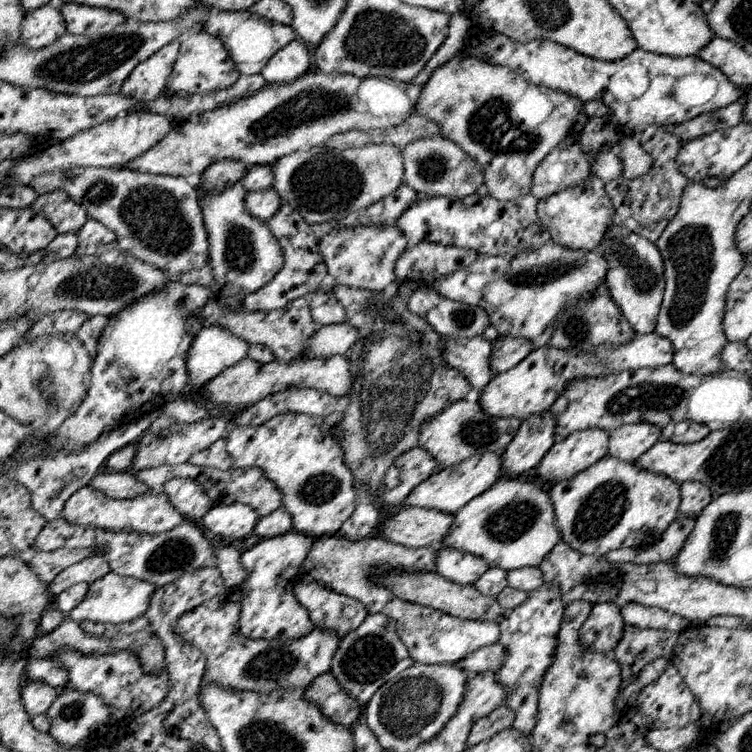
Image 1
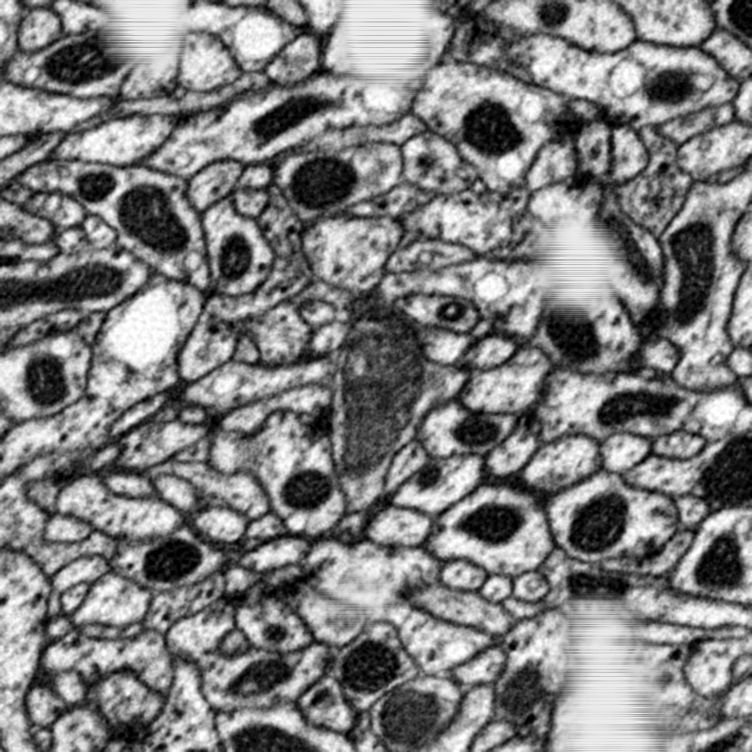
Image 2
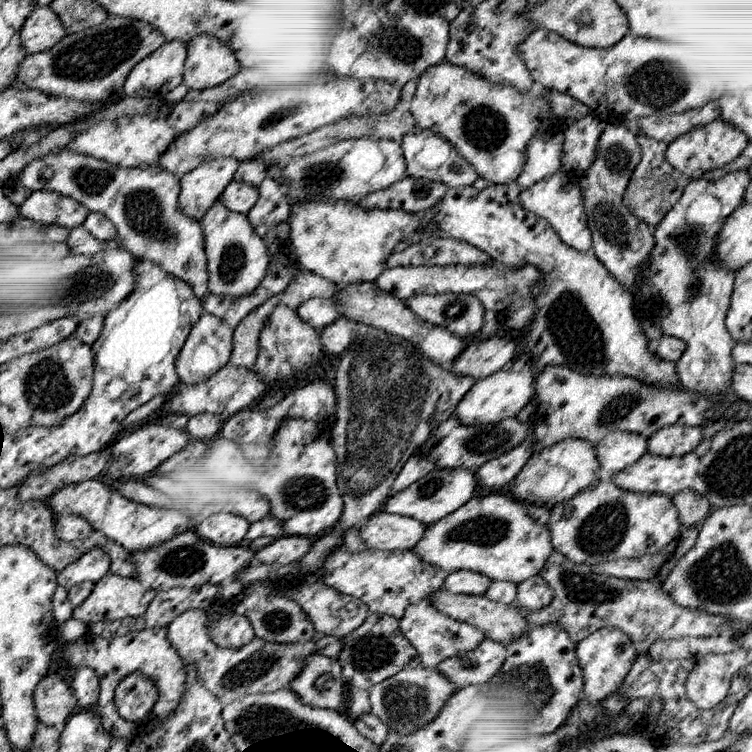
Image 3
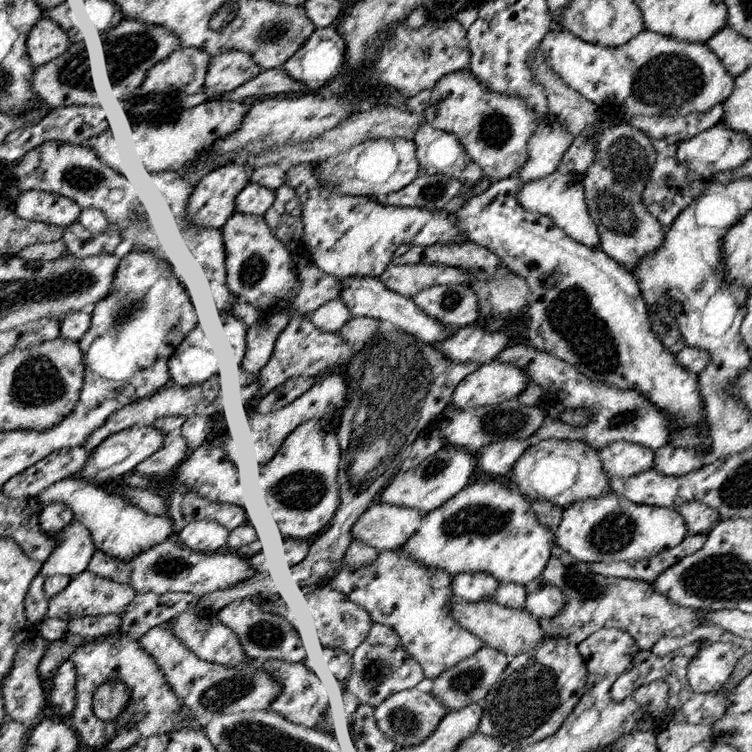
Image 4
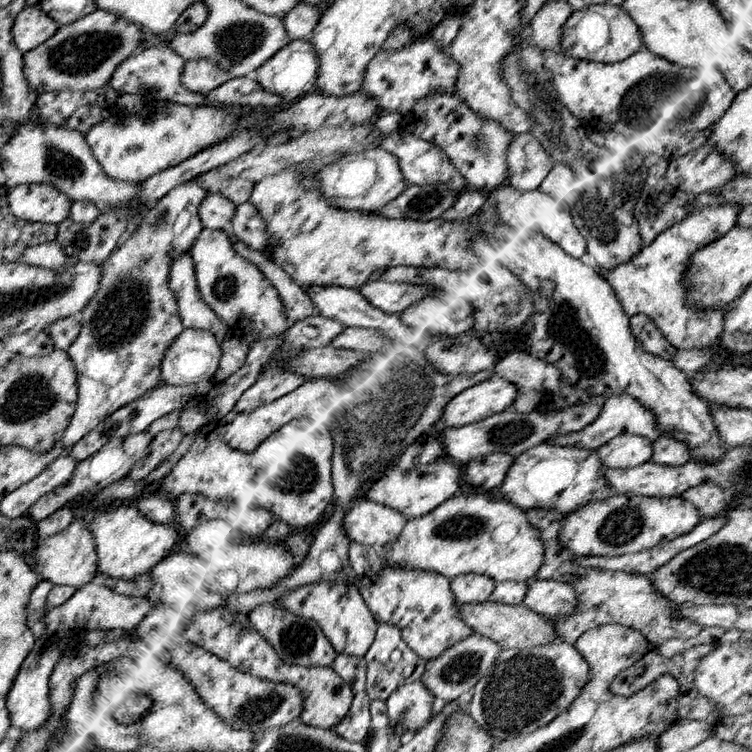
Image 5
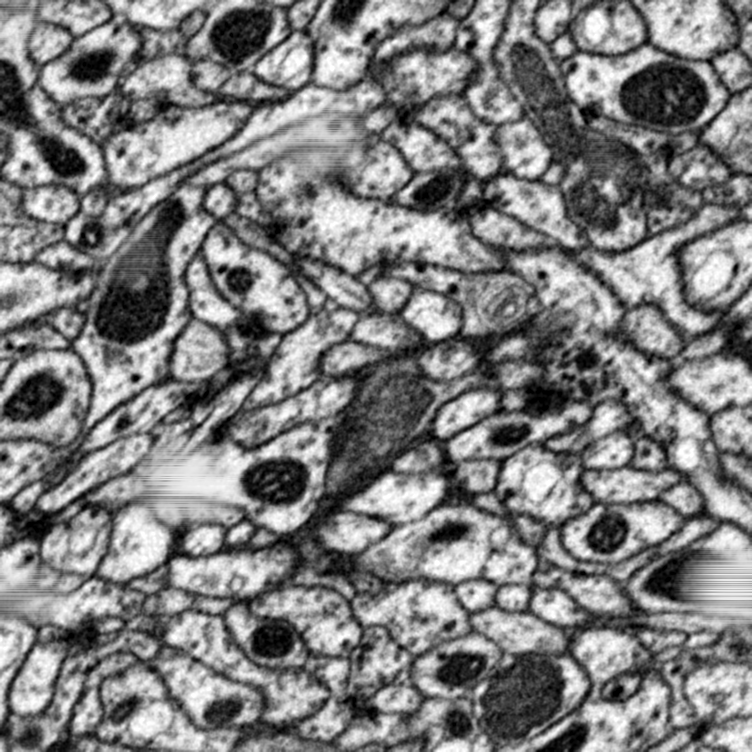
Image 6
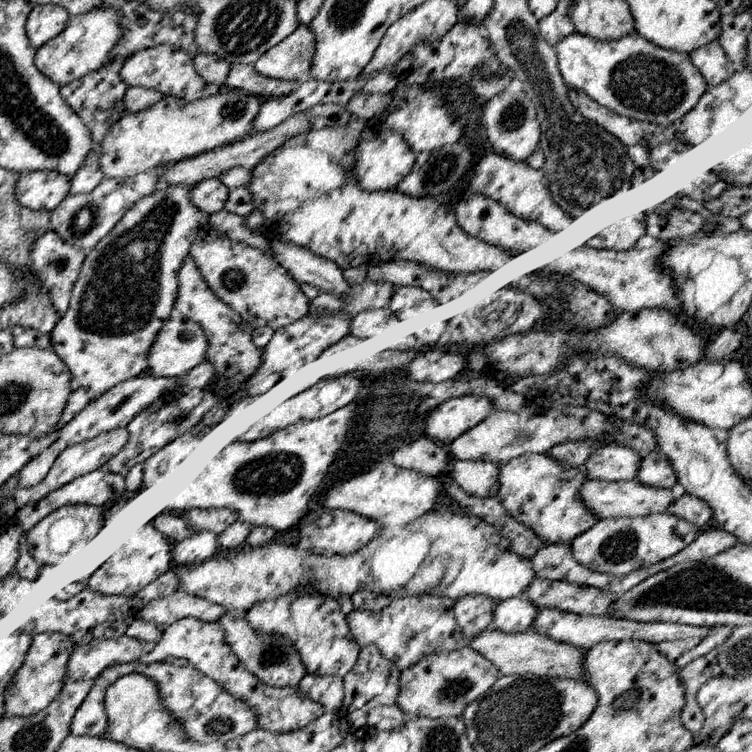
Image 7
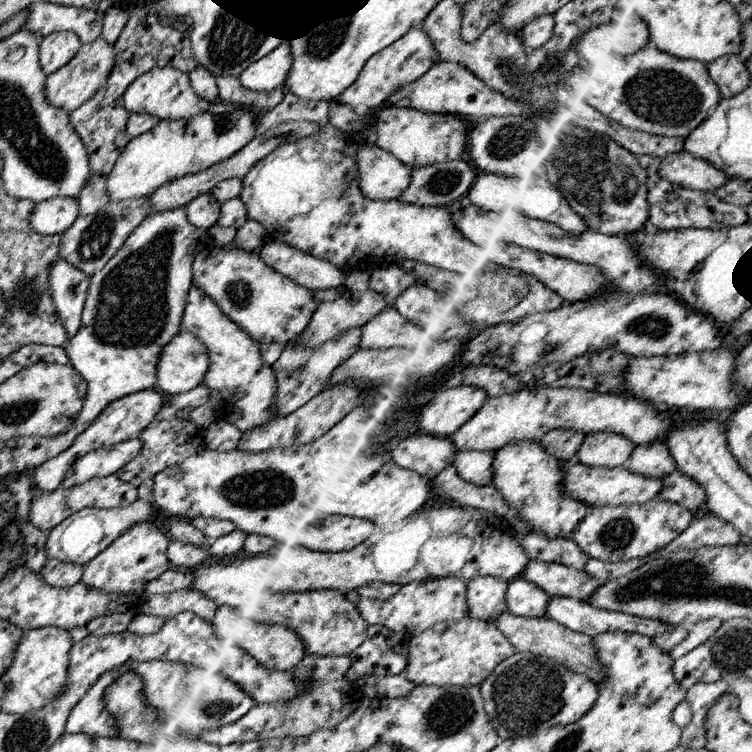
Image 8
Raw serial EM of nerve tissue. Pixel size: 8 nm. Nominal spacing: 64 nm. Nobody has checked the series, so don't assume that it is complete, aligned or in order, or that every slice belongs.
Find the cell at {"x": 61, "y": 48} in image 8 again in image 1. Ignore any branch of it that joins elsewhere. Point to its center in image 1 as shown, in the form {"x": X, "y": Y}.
{"x": 41, "y": 29}

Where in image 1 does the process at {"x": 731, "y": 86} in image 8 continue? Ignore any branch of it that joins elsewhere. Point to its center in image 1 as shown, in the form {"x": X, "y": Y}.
{"x": 744, "y": 71}

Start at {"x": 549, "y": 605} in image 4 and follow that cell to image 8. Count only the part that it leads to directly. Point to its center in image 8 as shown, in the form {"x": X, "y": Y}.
{"x": 580, "y": 617}

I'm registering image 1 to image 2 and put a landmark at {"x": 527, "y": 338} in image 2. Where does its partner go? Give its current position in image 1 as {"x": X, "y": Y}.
{"x": 534, "y": 341}

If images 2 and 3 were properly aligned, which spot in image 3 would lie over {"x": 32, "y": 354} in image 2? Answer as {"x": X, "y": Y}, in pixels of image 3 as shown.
{"x": 35, "y": 357}

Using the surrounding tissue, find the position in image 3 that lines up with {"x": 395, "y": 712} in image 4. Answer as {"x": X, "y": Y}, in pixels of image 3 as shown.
{"x": 392, "y": 691}

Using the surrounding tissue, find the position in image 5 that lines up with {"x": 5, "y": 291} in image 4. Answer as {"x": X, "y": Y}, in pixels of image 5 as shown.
{"x": 0, "y": 298}

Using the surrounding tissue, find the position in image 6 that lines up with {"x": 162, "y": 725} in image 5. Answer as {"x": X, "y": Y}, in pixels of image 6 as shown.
{"x": 146, "y": 723}

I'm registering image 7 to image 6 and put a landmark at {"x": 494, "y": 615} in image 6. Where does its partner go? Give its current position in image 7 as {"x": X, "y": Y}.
{"x": 489, "y": 632}

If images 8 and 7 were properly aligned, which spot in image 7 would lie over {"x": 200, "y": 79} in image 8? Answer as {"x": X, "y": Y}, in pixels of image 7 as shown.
{"x": 206, "y": 64}

